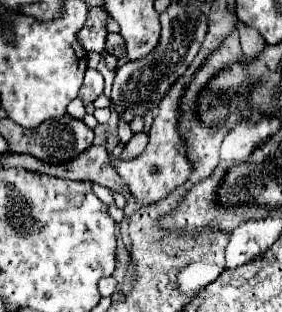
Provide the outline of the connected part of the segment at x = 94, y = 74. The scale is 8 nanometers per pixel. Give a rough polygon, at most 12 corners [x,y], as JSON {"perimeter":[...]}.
{"perimeter":[[88,69],[78,97],[86,105],[104,89],[98,69]]}

